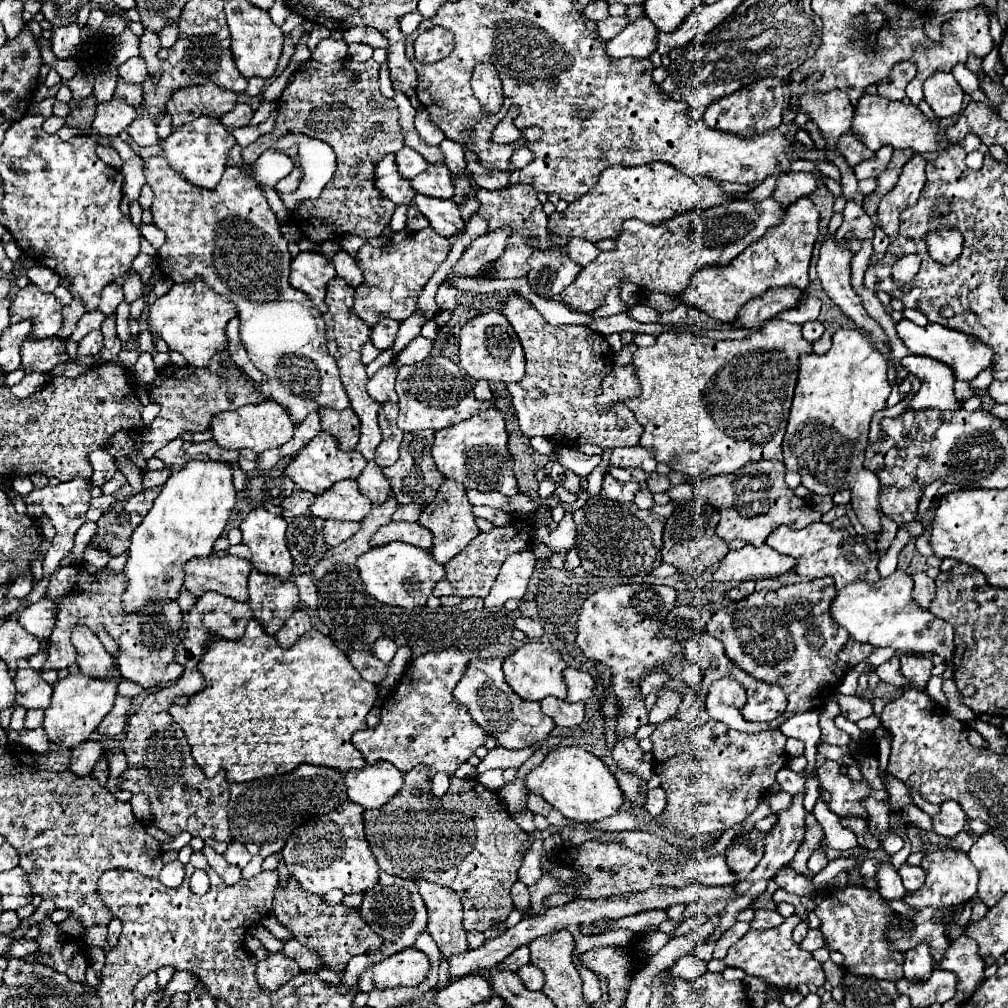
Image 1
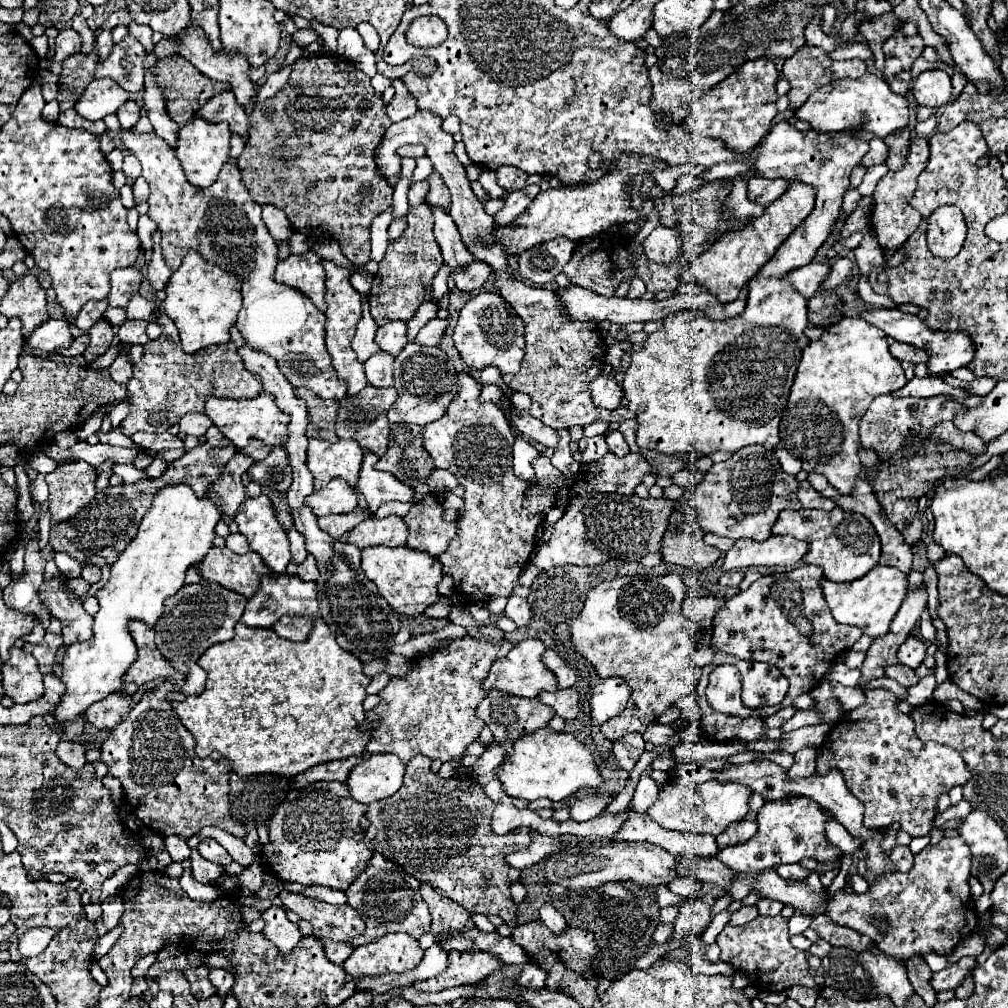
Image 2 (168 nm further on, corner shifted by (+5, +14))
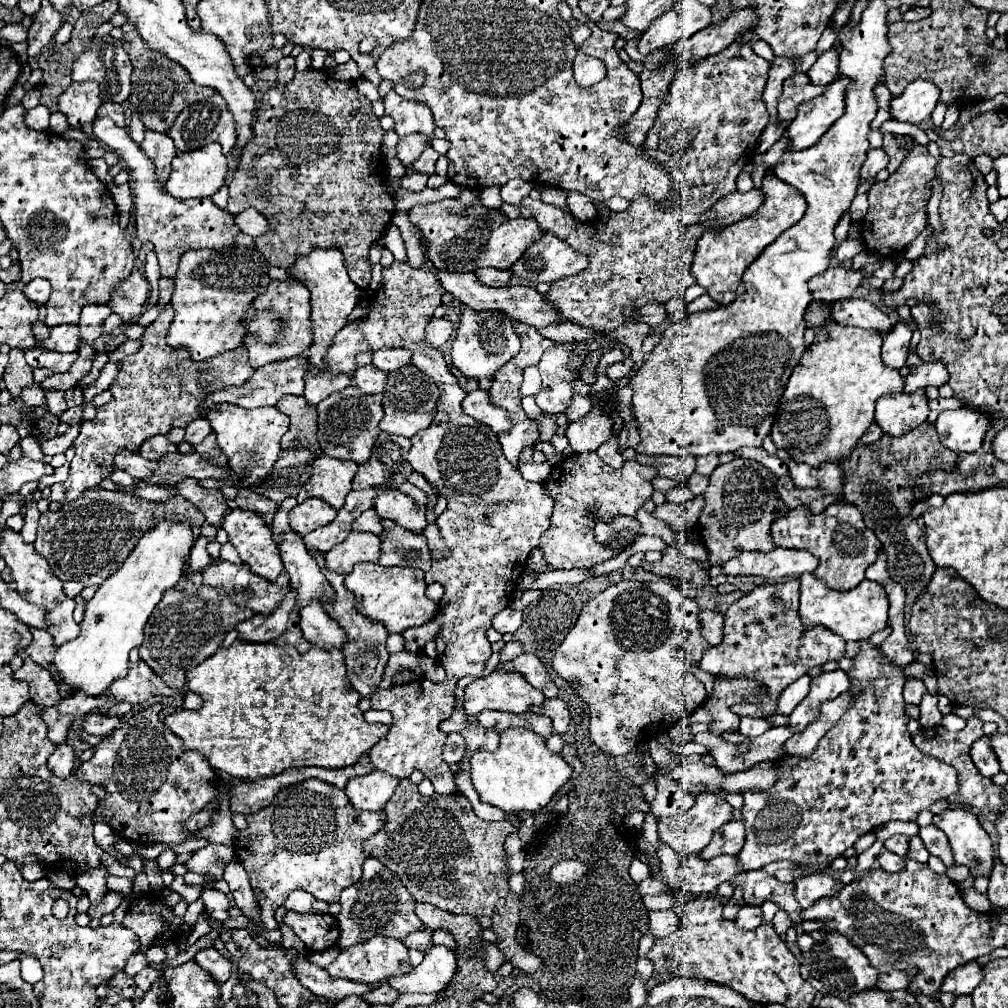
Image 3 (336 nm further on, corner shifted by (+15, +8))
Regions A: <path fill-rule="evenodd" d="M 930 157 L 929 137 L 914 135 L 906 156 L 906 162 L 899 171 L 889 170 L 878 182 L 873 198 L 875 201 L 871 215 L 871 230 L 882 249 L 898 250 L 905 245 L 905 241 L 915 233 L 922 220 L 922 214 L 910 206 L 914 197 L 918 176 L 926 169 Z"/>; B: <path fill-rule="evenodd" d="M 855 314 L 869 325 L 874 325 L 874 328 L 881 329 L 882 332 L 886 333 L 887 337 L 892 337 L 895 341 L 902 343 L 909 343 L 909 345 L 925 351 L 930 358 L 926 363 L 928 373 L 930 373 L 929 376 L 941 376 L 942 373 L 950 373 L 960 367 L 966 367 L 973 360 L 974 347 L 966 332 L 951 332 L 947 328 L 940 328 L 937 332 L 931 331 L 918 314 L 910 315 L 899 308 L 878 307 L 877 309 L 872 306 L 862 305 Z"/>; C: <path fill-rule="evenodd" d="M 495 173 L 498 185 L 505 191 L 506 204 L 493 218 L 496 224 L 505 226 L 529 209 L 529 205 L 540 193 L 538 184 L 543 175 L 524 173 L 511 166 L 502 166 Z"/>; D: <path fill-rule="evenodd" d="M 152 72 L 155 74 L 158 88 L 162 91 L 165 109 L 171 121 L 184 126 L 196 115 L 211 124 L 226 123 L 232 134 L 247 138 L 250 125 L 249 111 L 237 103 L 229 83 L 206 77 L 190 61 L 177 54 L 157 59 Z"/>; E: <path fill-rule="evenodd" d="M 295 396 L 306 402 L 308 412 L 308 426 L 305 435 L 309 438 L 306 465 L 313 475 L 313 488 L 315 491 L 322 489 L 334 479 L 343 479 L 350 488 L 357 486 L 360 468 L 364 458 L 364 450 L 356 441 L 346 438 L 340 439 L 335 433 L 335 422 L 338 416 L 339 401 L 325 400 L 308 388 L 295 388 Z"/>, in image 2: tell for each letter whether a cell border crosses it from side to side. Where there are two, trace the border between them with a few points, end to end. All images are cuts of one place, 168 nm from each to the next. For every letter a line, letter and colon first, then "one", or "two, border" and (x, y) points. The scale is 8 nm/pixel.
A: one
B: one
C: two, border (537, 184), (529, 184), (506, 195)
D: two, border (230, 90), (214, 94), (196, 114)
E: two, border (309, 438), (315, 437), (328, 441), (339, 439)

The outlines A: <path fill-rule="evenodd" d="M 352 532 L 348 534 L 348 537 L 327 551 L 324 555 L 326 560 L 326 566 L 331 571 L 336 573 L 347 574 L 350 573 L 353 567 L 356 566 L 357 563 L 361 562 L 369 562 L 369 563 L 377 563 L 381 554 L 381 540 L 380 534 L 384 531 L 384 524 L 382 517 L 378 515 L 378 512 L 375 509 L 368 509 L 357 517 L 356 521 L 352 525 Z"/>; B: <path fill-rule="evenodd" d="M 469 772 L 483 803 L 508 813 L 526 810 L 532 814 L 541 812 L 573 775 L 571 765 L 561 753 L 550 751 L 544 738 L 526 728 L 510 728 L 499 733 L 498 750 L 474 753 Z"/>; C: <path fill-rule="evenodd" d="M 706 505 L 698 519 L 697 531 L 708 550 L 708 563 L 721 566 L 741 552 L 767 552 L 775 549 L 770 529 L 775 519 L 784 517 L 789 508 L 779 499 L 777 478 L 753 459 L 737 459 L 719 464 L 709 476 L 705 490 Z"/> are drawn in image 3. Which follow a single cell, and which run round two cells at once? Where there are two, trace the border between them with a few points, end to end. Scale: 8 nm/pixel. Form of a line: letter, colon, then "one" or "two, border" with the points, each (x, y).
A: two, border (353, 530), (368, 531), (379, 535)
B: one
C: one

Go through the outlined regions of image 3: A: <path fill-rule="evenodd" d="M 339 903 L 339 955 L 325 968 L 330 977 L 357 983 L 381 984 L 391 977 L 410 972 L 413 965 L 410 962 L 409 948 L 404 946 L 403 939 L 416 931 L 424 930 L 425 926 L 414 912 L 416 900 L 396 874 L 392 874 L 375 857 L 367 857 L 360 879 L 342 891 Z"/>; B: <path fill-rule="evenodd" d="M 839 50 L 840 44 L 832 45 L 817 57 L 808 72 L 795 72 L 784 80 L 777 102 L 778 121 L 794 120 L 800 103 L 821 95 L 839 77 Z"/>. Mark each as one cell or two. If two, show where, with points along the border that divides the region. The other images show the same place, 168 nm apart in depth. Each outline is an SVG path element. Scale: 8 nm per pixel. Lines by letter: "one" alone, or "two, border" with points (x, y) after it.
A: two, border (402, 941), (389, 936), (377, 935), (339, 951)
B: two, border (807, 72), (807, 76), (816, 84), (827, 84)

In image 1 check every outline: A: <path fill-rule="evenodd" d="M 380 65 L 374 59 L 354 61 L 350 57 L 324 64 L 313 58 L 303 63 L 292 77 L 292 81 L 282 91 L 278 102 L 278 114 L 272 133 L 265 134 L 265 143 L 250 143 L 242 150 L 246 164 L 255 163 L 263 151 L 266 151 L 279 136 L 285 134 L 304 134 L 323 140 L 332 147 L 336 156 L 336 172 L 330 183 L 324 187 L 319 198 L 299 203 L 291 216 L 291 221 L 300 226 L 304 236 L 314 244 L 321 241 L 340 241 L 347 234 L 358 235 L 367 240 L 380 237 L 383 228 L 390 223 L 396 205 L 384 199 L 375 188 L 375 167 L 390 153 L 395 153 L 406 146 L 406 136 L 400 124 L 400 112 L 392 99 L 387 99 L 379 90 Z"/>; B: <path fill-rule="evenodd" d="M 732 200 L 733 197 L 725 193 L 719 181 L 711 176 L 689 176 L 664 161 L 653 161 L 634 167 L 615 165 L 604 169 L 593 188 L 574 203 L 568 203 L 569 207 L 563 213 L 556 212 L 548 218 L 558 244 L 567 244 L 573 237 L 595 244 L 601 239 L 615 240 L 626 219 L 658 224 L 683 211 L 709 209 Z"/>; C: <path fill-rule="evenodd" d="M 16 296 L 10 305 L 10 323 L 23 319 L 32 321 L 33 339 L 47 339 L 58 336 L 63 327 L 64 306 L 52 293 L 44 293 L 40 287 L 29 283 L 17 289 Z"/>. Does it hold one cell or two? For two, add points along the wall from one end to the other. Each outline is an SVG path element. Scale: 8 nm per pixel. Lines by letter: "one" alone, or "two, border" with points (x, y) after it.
A: one
B: one
C: one

